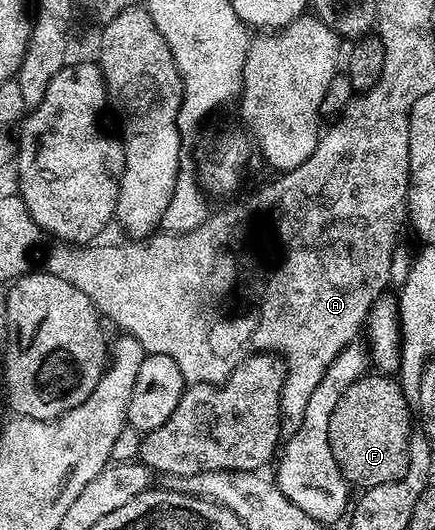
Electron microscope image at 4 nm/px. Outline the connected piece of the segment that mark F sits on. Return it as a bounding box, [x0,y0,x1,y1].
[328,374,410,490]

